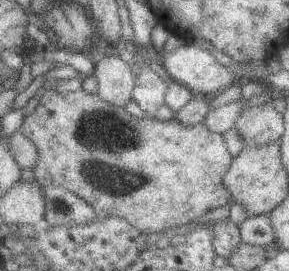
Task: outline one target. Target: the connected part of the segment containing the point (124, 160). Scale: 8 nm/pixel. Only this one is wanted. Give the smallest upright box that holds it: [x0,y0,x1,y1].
[18,87,232,235]

